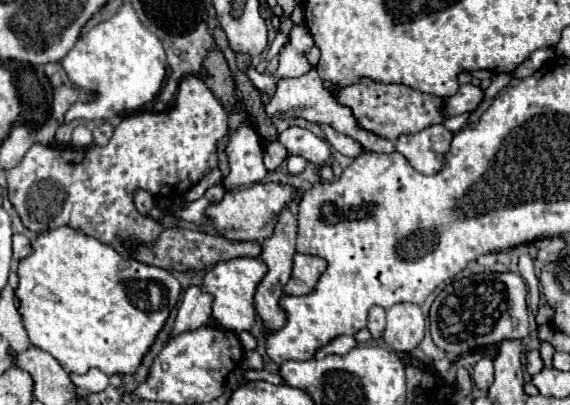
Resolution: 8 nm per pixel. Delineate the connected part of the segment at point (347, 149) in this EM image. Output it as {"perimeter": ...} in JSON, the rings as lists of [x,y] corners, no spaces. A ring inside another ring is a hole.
{"perimeter":[[[319,125],[319,127],[321,127],[321,131],[325,133],[325,139],[331,141],[333,149],[337,149],[339,153],[343,153],[343,155],[347,155],[347,157],[357,157],[357,155],[361,155],[363,147],[361,147],[357,141],[349,139],[347,135],[341,135],[339,131],[335,131],[335,129],[329,127],[329,125]]]}

